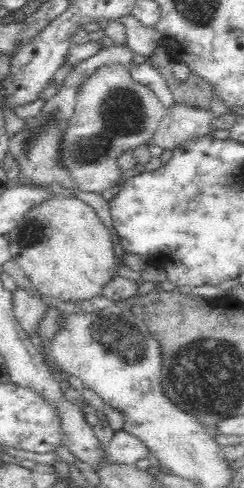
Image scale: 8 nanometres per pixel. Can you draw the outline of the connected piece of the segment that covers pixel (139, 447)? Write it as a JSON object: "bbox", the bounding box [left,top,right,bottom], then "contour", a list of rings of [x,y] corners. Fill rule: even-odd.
{"bbox":[107,431,152,464],"contour":[[[125,431],[114,433],[113,439],[107,445],[110,463],[137,464],[143,459],[148,460],[152,451],[139,437]]]}

